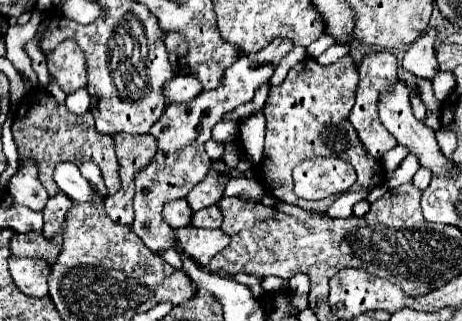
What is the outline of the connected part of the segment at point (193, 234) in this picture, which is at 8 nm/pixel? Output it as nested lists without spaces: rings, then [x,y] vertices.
[[[187,226],[187,228],[175,230],[175,236],[183,254],[193,258],[199,266],[207,266],[209,260],[215,254],[219,254],[229,242],[227,234],[223,234],[223,230],[219,228],[207,230],[207,228]]]

